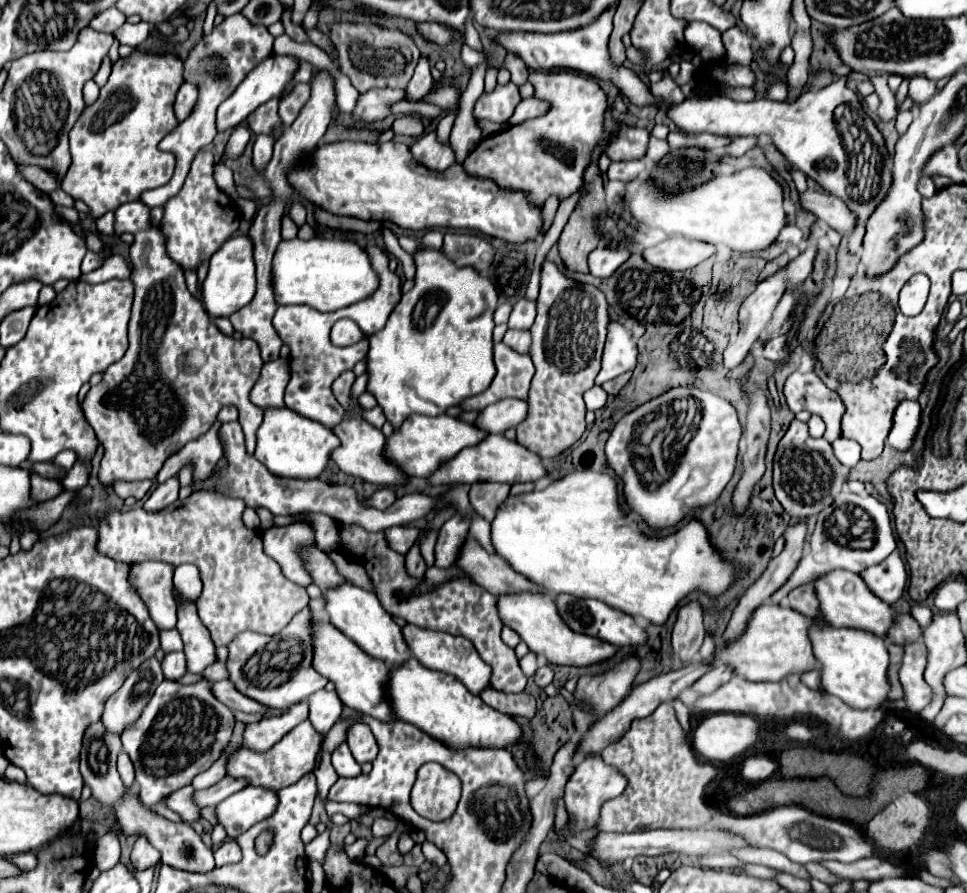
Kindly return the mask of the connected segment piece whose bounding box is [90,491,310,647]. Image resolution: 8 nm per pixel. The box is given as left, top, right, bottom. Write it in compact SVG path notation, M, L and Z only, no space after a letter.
M202 491L164 507L164 511L144 511L142 505L136 505L128 511L106 509L104 517L90 513L90 519L96 521L96 549L112 559L122 563L162 559L174 565L196 565L204 583L196 603L198 615L216 647L222 647L240 631L276 635L310 603L306 587L286 579L280 565L264 555L262 535L242 521L244 509L246 505L242 499L228 499Z

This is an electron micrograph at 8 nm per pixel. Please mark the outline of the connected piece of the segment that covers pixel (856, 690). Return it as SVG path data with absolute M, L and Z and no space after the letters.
M814 627L810 631L814 655L822 671L822 687L826 693L840 697L844 703L856 709L876 709L888 701L888 649L886 643L866 631L836 629L836 627Z

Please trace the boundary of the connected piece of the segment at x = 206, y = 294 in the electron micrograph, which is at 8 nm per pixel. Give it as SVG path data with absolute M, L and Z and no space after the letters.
M236 235L228 239L212 257L208 277L202 285L204 307L210 317L230 317L234 311L242 309L252 301L256 293L256 275L254 275L254 255L252 239L248 235Z

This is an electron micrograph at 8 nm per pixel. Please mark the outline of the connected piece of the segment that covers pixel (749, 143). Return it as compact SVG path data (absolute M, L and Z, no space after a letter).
M738 137L738 139L734 139L732 143L730 143L730 155L744 155L746 151L750 151L750 149L754 149L756 145L758 145L758 141L760 141L760 137Z

